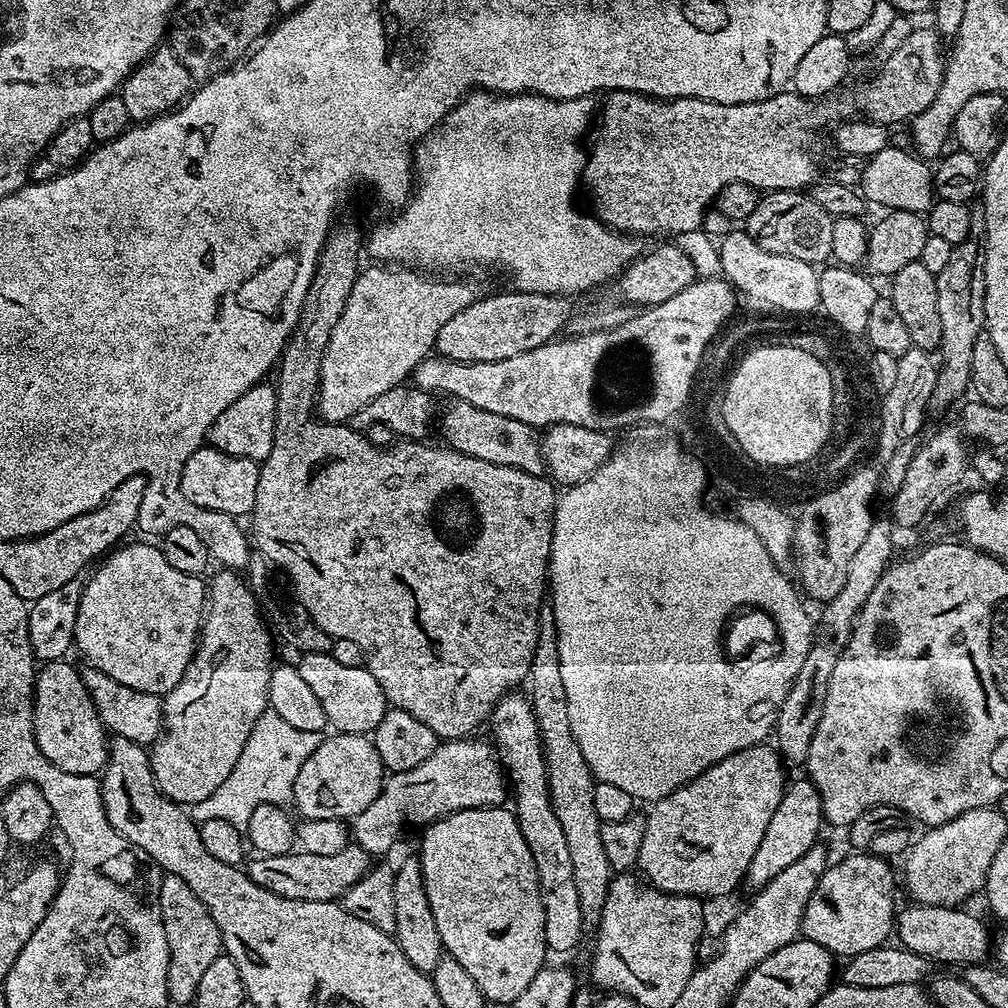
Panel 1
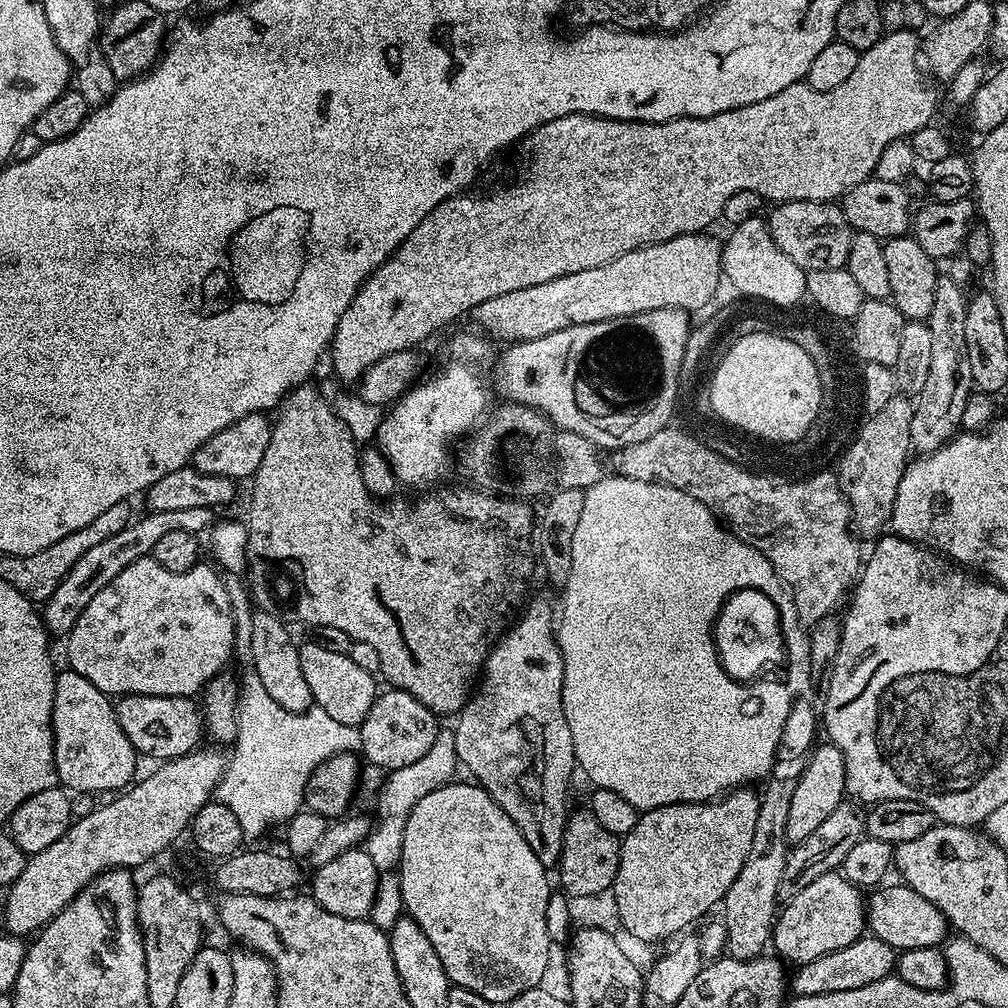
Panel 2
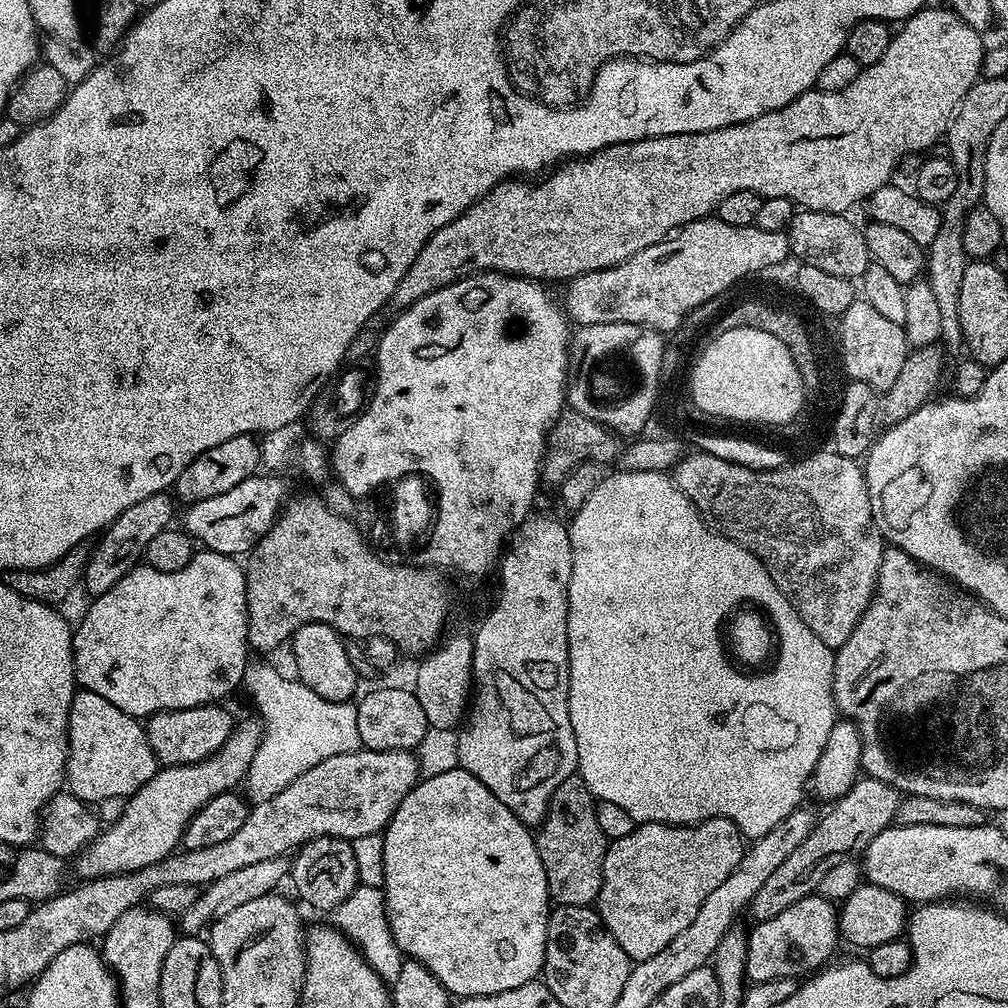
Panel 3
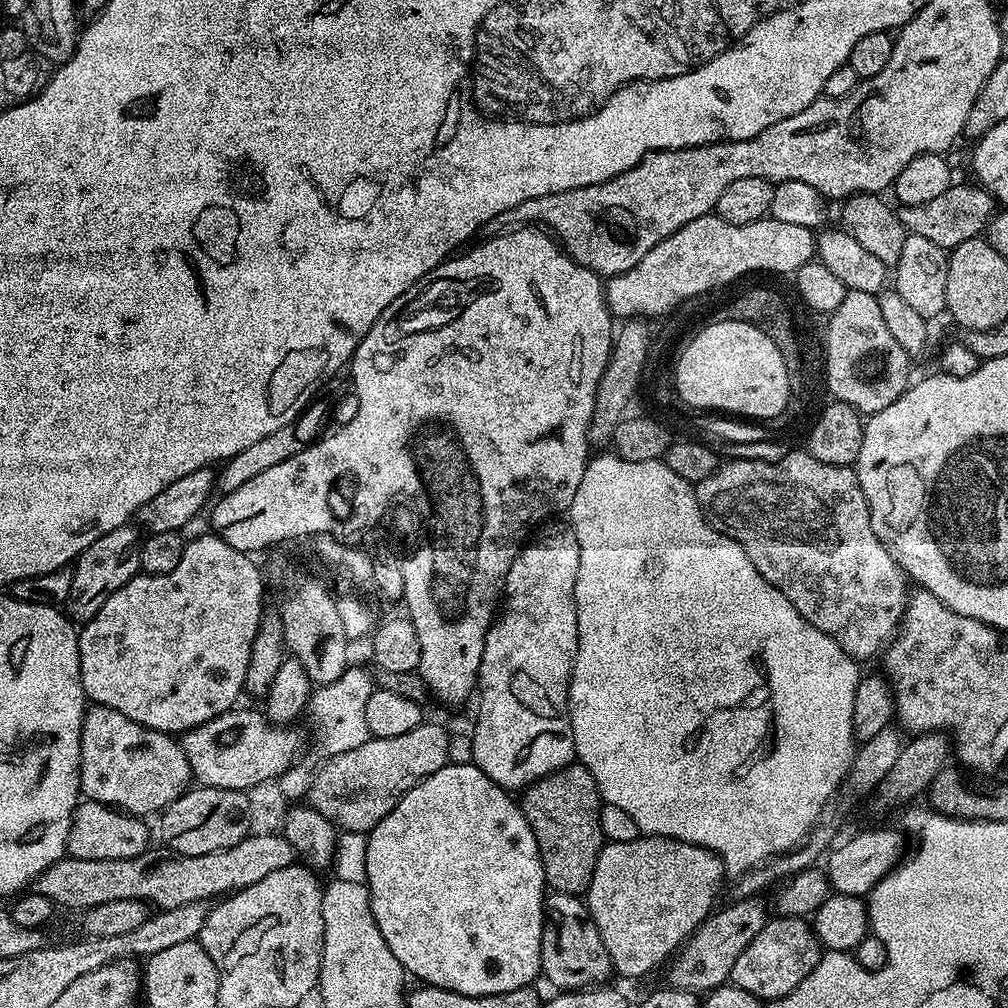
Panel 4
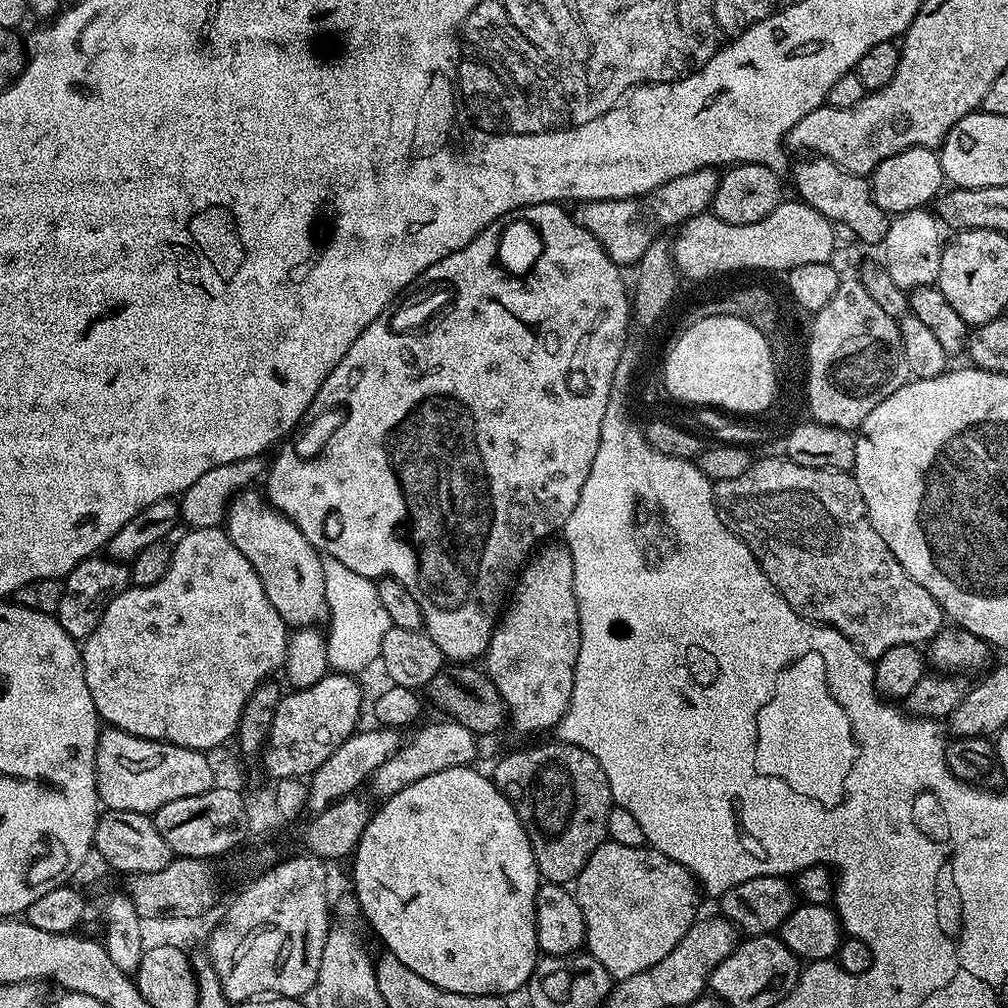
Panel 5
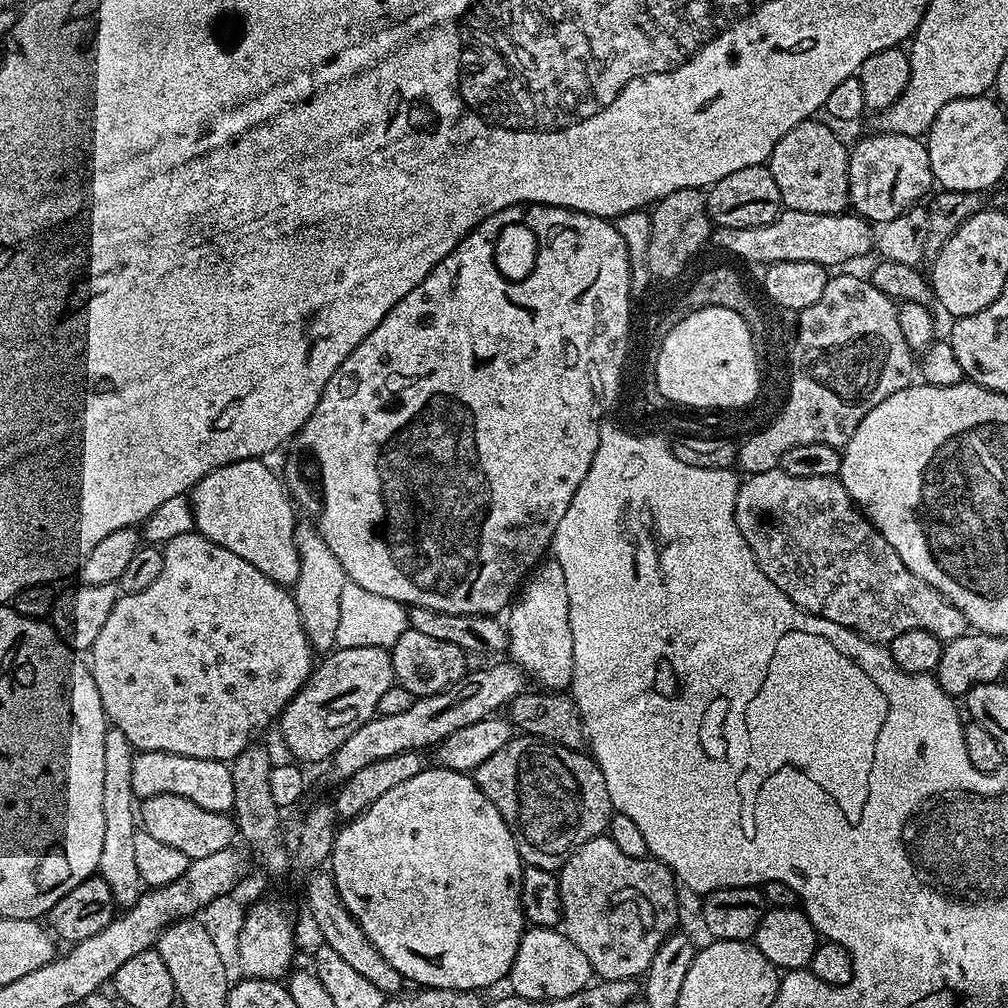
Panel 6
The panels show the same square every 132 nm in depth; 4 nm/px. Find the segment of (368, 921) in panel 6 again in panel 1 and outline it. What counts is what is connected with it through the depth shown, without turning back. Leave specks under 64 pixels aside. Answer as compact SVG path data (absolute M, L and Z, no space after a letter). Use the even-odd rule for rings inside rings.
M504 806L470 808L452 812L441 820L435 820L433 824L429 824L423 829L422 835L424 837L420 840L418 859L420 869L424 874L427 897L430 898L430 910L434 910L434 922L438 922L438 934L440 935L443 951L447 955L453 956L458 962L462 962L462 967L470 973L470 978L474 978L474 982L478 982L478 990L482 990L485 1001L492 1003L493 1000L496 1004L511 1006L522 994L522 990L526 990L526 986L530 986L530 982L534 982L534 978L541 968L545 967L544 954L546 955L549 949L546 934L544 933L544 906L543 898L540 896L536 864L531 856L530 847L526 844L526 838L523 837L515 811L508 809L507 812L506 809L507 807Z

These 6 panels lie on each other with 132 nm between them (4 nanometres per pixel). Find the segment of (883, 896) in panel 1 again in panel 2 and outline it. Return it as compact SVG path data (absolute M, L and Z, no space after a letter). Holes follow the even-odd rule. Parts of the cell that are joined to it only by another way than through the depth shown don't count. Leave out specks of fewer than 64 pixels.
M839 871L822 874L815 882L810 882L806 890L802 890L787 901L779 909L776 923L772 929L771 947L779 959L792 966L806 962L814 962L814 958L822 958L822 954L830 954L830 950L842 950L842 946L850 946L859 936L866 932L866 896L856 885L851 884Z

